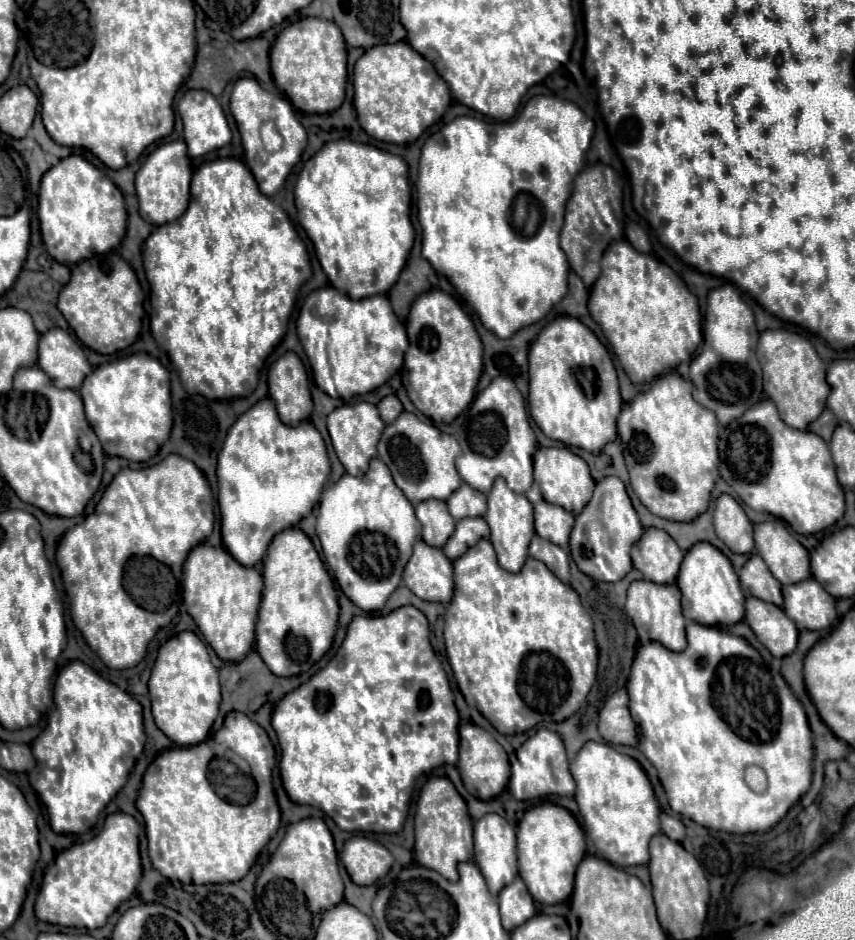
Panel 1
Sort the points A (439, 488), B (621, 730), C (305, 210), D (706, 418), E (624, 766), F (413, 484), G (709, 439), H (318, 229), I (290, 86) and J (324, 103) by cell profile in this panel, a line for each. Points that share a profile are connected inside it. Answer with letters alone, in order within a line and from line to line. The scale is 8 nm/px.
A F
B
C H
D G
E
I J

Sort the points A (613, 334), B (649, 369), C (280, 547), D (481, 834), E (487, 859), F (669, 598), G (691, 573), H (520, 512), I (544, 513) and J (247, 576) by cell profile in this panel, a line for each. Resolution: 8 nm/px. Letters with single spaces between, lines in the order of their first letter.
A B
C
D E
F
G
H
I
J

